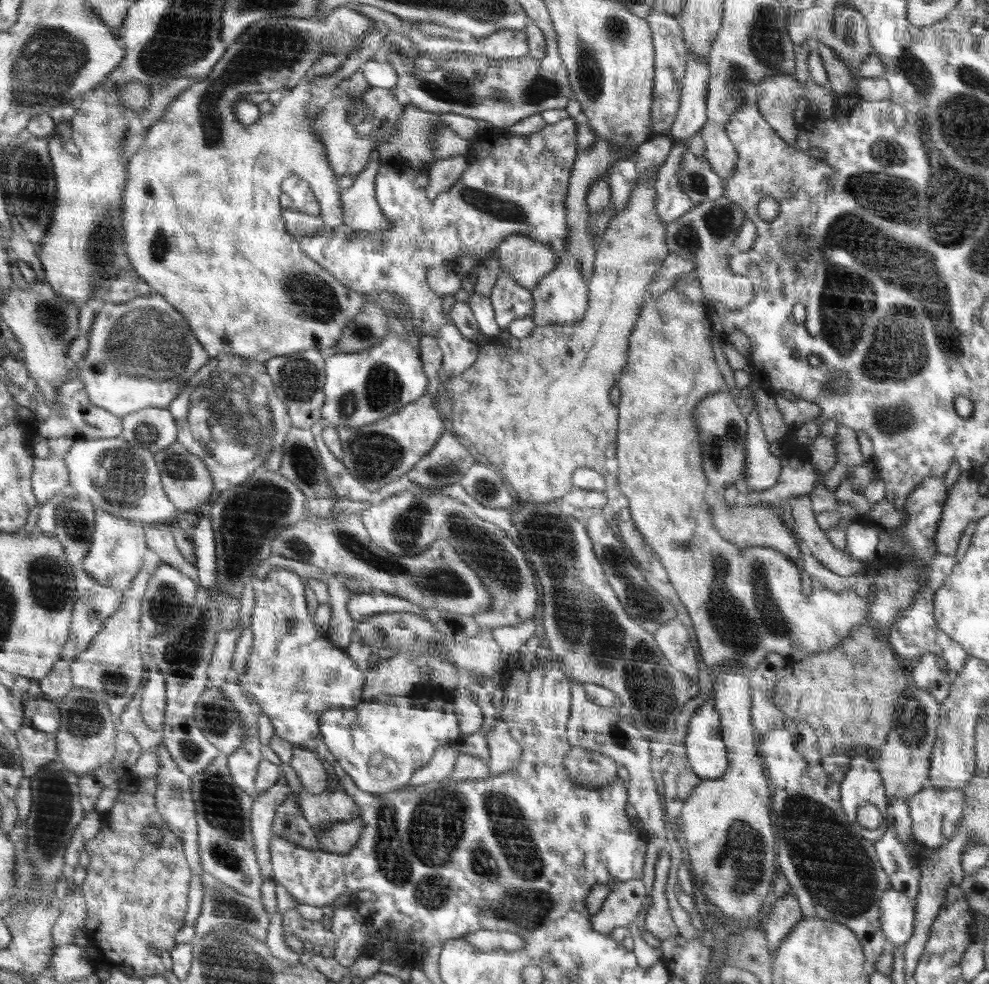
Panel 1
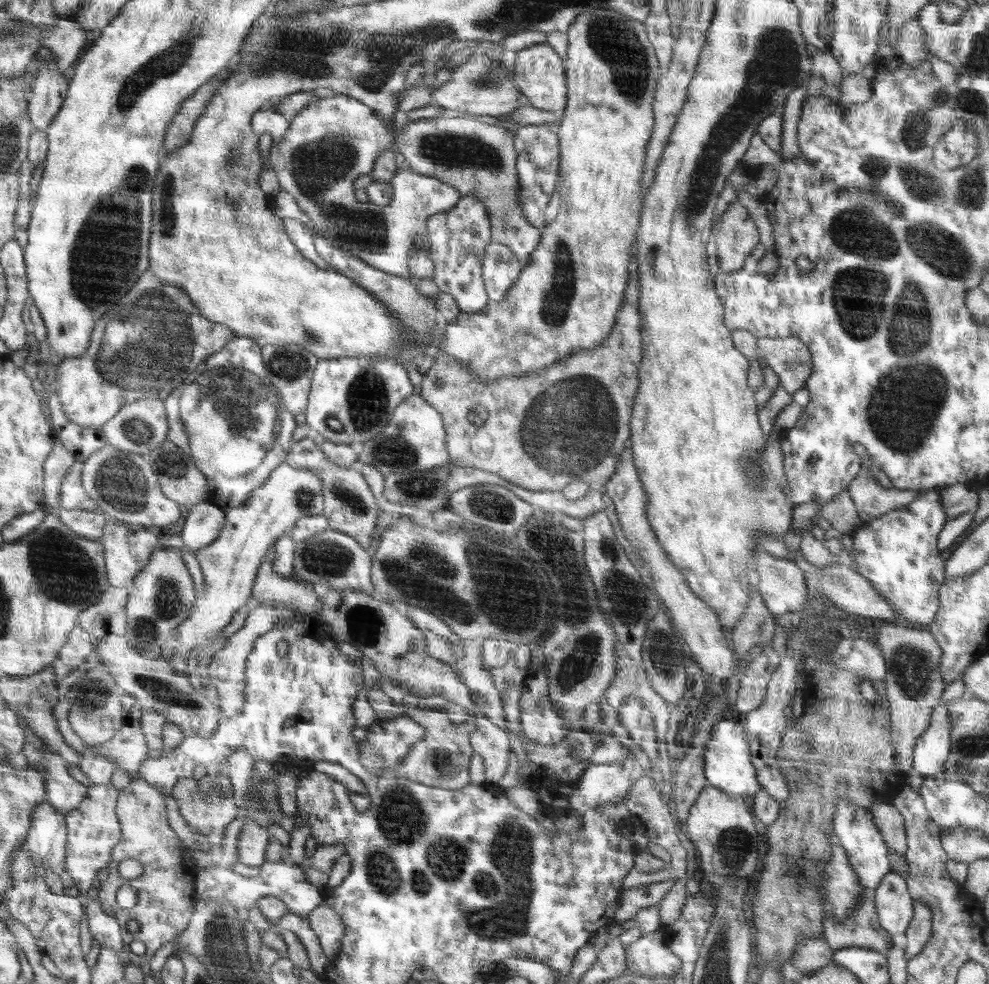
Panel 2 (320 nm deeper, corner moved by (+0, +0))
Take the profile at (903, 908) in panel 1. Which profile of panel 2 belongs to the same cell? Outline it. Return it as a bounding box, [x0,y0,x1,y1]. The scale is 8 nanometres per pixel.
[871,871,914,935]

